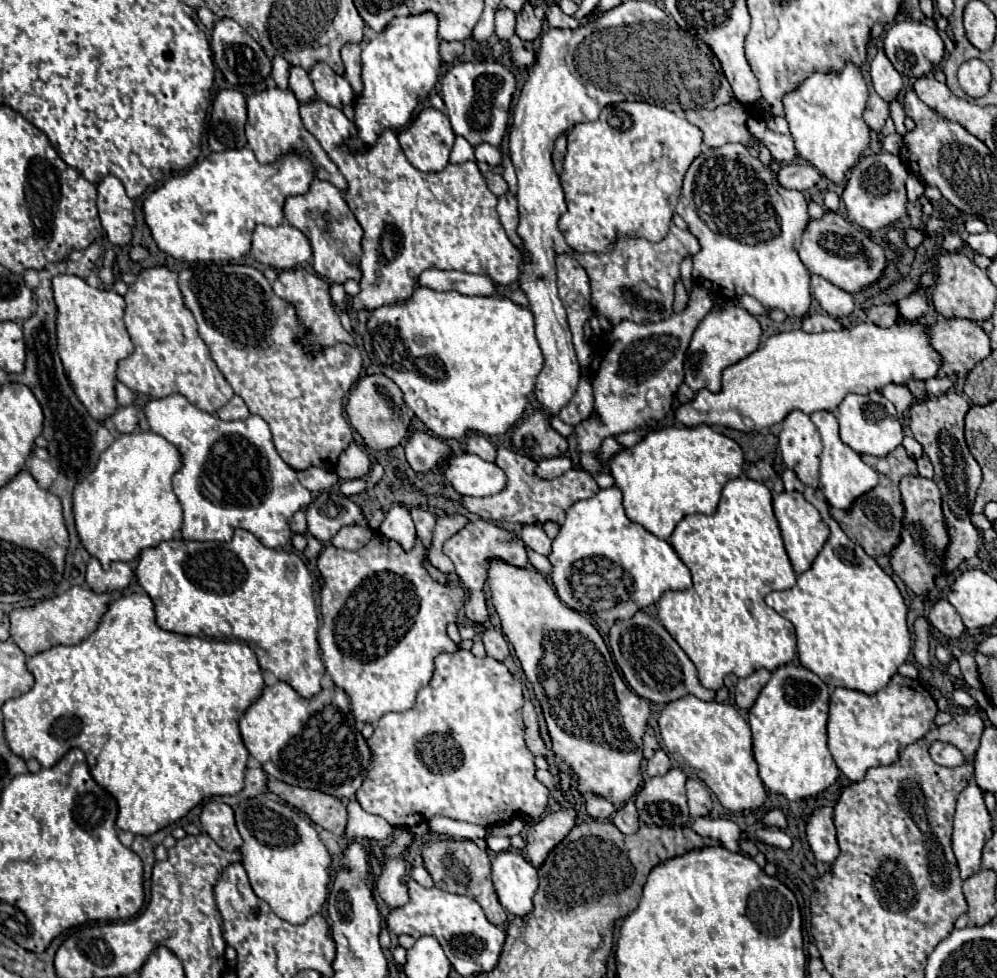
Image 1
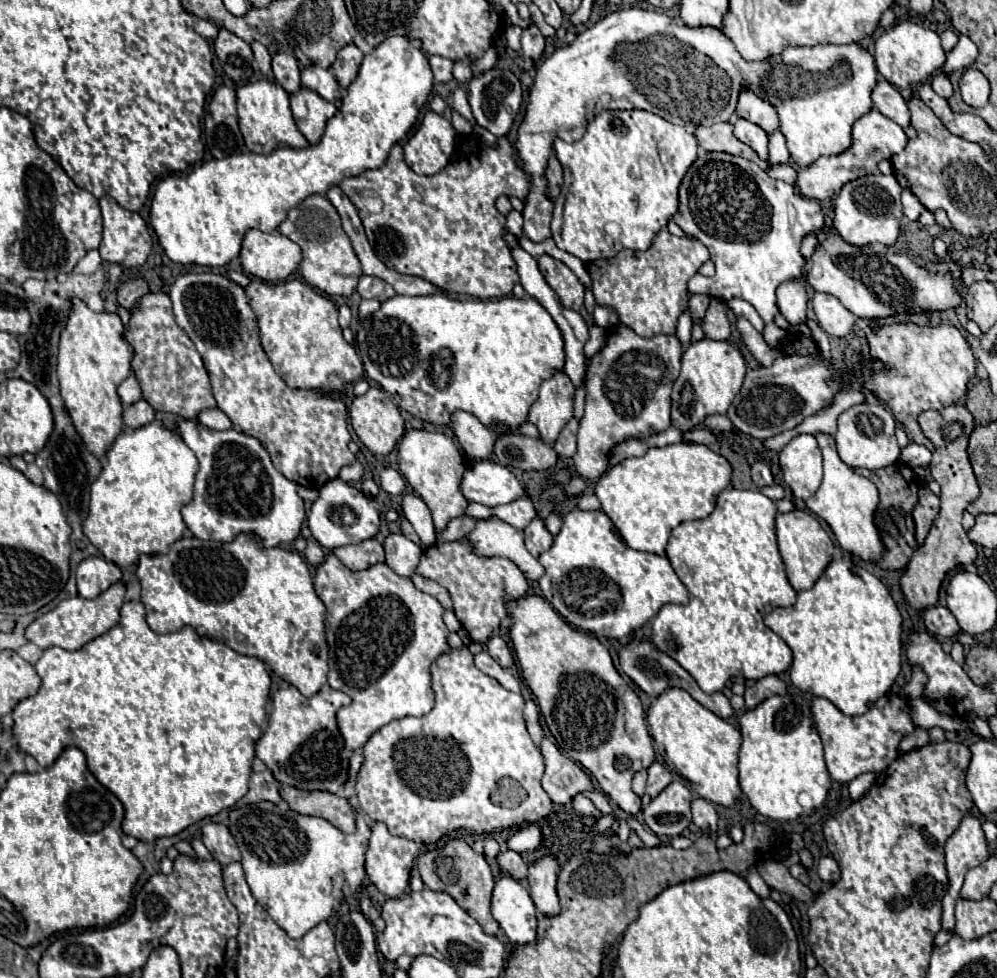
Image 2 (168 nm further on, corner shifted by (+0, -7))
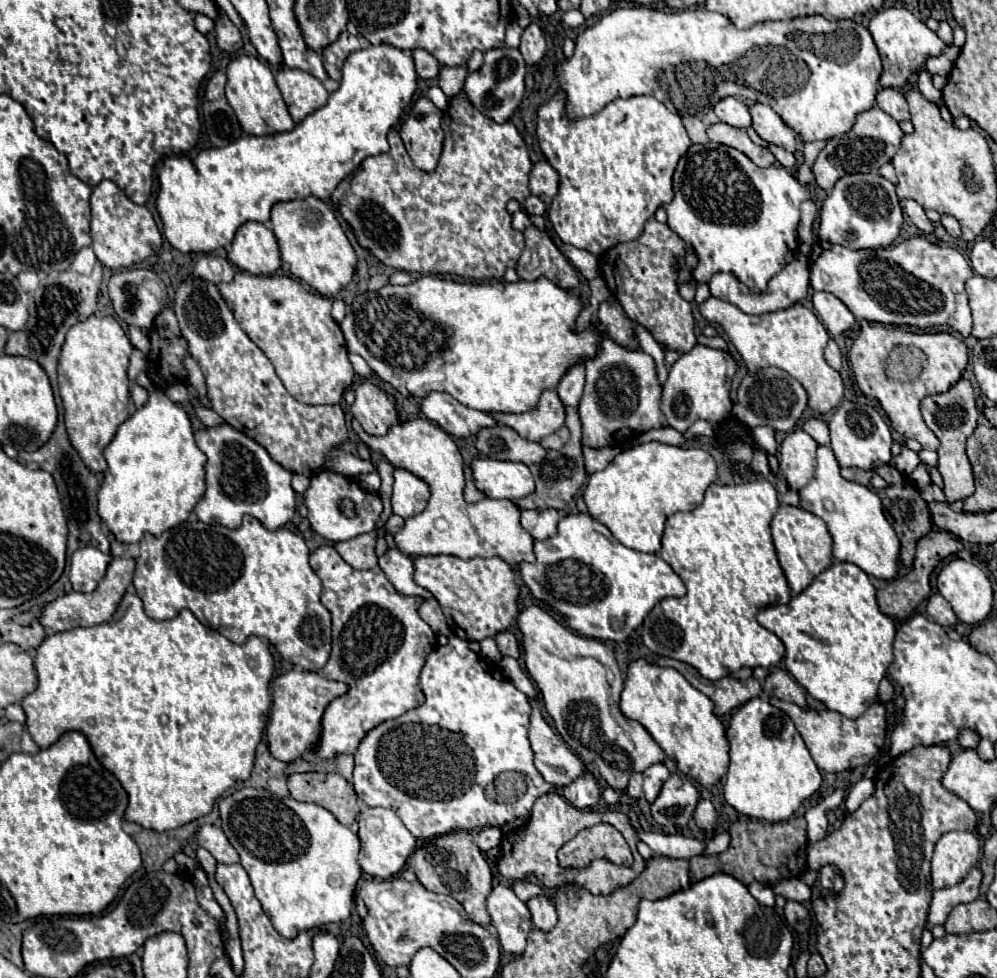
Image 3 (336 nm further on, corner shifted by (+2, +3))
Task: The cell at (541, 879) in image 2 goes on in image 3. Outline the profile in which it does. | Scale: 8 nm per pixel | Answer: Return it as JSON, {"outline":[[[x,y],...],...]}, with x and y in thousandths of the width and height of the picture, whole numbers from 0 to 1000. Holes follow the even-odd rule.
{"outline":[[[538,915],[528,925],[534,934],[536,948],[540,948],[544,952],[552,952],[558,946],[560,934],[558,934],[558,927],[550,915]]]}

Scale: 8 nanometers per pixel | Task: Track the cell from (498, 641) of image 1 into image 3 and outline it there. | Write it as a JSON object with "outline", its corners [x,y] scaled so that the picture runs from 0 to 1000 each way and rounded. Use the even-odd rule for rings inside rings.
{"outline":[[[504,645],[495,653],[497,653],[497,660],[499,660],[499,664],[502,664],[504,670],[510,670],[510,672],[516,672],[516,674],[522,672],[520,655],[518,655],[518,651],[512,645]]]}

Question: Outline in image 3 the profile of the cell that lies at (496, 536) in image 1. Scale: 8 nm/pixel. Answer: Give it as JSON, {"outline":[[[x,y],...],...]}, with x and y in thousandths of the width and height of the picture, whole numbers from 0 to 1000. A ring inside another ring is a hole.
{"outline":[[[419,567],[415,572],[415,594],[439,612],[451,643],[469,655],[483,655],[508,645],[520,629],[522,600],[518,586],[502,570],[461,572],[455,567]]]}

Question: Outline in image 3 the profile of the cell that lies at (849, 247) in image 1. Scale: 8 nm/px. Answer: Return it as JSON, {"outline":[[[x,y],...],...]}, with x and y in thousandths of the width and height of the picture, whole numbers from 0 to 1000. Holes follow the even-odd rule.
{"outline":[[[925,242],[901,251],[855,257],[847,251],[820,246],[812,259],[812,291],[816,298],[837,300],[859,326],[891,332],[937,334],[953,332],[963,343],[973,343],[975,324],[967,289],[977,277],[969,263],[955,255],[931,248]]]}

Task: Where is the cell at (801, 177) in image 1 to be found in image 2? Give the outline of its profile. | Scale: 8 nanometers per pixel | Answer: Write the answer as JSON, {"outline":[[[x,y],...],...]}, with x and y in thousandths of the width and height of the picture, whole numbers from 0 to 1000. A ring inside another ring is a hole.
{"outline":[[[877,109],[873,116],[865,118],[857,126],[857,130],[855,130],[855,148],[847,156],[832,158],[832,161],[822,161],[814,169],[806,171],[800,177],[800,185],[796,187],[796,191],[798,191],[798,195],[802,195],[802,199],[818,203],[818,206],[835,203],[843,195],[843,191],[847,187],[851,187],[851,185],[855,185],[859,181],[867,181],[867,179],[875,177],[883,165],[895,163],[895,158],[903,156],[909,150],[909,144],[911,144],[911,140],[907,136],[907,132],[901,126],[887,120]]]}

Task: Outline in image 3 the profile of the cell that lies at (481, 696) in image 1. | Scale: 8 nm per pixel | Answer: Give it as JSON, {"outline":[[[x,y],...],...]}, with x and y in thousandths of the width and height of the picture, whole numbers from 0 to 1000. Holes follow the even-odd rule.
{"outline":[[[451,647],[449,649],[449,657],[443,662],[437,662],[435,666],[429,668],[425,684],[421,688],[421,702],[427,711],[425,721],[407,727],[403,733],[397,735],[389,735],[385,739],[381,739],[379,743],[375,743],[359,762],[357,770],[355,770],[355,809],[359,813],[359,817],[363,817],[367,823],[371,825],[389,825],[393,827],[403,842],[407,844],[407,848],[419,856],[419,858],[427,858],[427,856],[437,856],[437,854],[445,854],[449,850],[457,850],[457,848],[465,848],[465,850],[473,850],[473,848],[483,848],[483,846],[504,846],[508,839],[518,837],[518,835],[528,835],[532,833],[532,827],[536,823],[536,819],[550,811],[554,807],[552,801],[548,801],[544,797],[544,792],[540,790],[540,786],[534,780],[534,766],[532,766],[532,758],[530,758],[530,737],[532,737],[532,719],[530,713],[520,707],[504,688],[497,680],[489,678],[485,672],[481,672],[479,668],[475,668],[471,664],[471,657],[467,653],[461,653],[459,649]]]}

